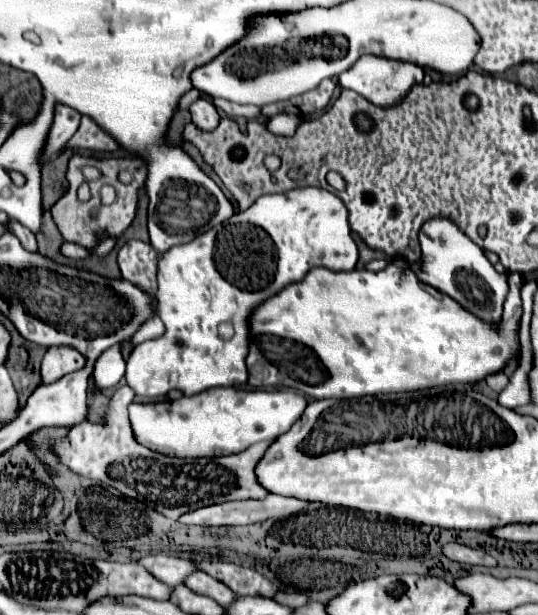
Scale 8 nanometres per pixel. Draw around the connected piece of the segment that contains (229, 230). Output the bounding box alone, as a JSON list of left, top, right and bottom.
[125,187,357,397]

